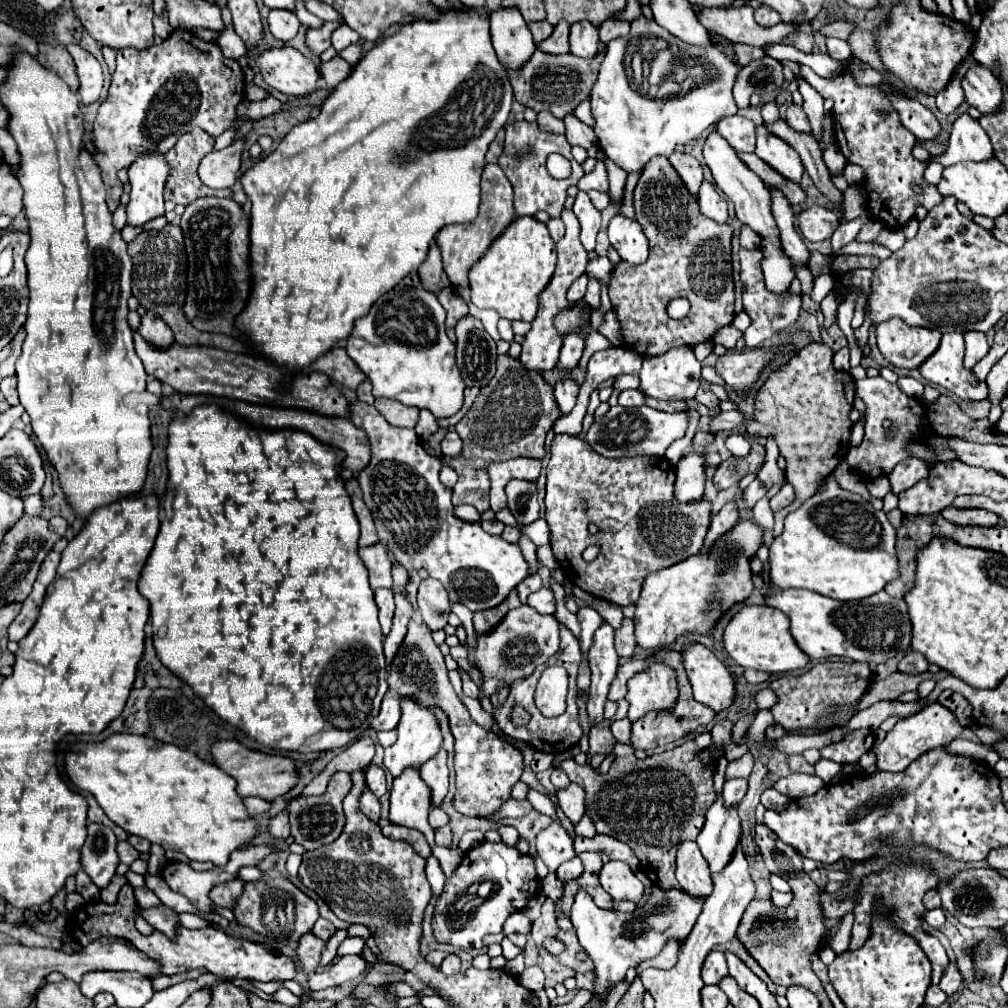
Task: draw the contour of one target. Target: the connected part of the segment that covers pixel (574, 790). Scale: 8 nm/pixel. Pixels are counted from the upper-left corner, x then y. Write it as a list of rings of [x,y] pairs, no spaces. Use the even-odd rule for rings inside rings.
[[[569,784],[565,790],[557,790],[559,808],[565,812],[565,816],[577,824],[585,812],[585,792],[577,784]]]

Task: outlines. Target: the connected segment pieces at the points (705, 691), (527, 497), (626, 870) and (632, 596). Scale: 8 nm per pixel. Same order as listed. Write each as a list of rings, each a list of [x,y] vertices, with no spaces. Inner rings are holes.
[[[691,642],[681,650],[683,668],[693,686],[693,696],[715,712],[733,702],[733,678],[723,662],[703,644]]]
[[[511,480],[505,492],[507,492],[507,506],[519,524],[531,524],[539,518],[535,482],[529,484],[527,480]]]
[[[611,860],[603,864],[599,872],[599,882],[613,896],[613,900],[639,902],[643,896],[643,884],[625,862]]]
[[[553,436],[549,454],[551,460],[547,466],[545,520],[551,528],[551,548],[567,580],[581,590],[619,606],[635,604],[645,576],[669,568],[699,552],[711,522],[711,504],[705,500],[691,504],[675,502],[675,470],[665,458],[633,456],[609,460],[605,456],[597,456],[597,452],[593,452],[593,448],[589,448],[589,444],[585,444],[585,440],[579,436]],[[591,524],[597,528],[595,532],[591,532]],[[591,544],[599,546],[599,556],[591,562],[585,562],[583,552]]]

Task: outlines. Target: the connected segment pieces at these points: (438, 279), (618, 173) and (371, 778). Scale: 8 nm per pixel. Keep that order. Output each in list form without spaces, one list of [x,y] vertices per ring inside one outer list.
[[[433,242],[429,248],[429,256],[427,260],[419,266],[419,278],[423,282],[423,286],[431,292],[437,292],[445,286],[451,286],[445,270],[443,270],[443,262],[441,262],[441,250],[437,248],[437,244]]]
[[[605,160],[605,166],[609,172],[609,196],[611,196],[611,200],[621,200],[627,172],[621,170],[617,164],[613,164],[611,160]]]
[[[369,764],[369,766],[365,768],[365,776],[367,776],[367,786],[369,786],[369,790],[371,790],[377,798],[381,798],[381,796],[385,794],[385,790],[387,790],[385,770],[383,770],[381,766],[377,766],[377,764]]]

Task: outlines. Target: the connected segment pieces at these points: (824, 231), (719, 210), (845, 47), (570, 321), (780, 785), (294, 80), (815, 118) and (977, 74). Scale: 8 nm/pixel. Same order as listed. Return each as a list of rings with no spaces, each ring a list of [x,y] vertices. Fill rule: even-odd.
[[[811,206],[807,210],[803,210],[797,218],[799,230],[801,234],[811,240],[811,242],[819,242],[829,238],[837,226],[839,226],[839,218],[833,210],[823,208],[823,206]]]
[[[707,180],[701,184],[697,200],[699,200],[699,208],[701,208],[703,216],[709,216],[711,220],[715,220],[719,224],[727,220],[727,200]]]
[[[827,38],[826,46],[828,54],[837,61],[844,62],[852,56],[849,44],[838,38]]]
[[[585,300],[575,302],[573,308],[561,310],[557,314],[557,320],[555,320],[557,334],[563,338],[569,332],[581,332],[581,336],[587,338],[589,336],[589,330],[591,330],[591,322],[587,320],[587,312],[589,310],[591,310],[591,306]]]
[[[791,774],[773,784],[773,788],[779,794],[785,794],[789,798],[801,798],[801,796],[815,794],[823,786],[825,786],[825,782],[819,776],[809,776],[809,774]]]
[[[269,48],[261,54],[247,54],[247,64],[255,64],[263,80],[289,96],[307,96],[317,88],[317,66],[311,58],[303,56],[297,48]]]
[[[797,76],[795,80],[797,80],[799,92],[803,96],[803,110],[809,116],[813,136],[819,140],[821,138],[821,118],[823,118],[823,98],[803,76]]]
[[[973,64],[963,78],[963,92],[967,104],[975,106],[981,114],[997,110],[1003,100],[1001,82],[991,74],[989,68]]]

